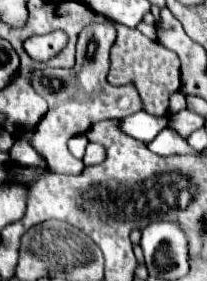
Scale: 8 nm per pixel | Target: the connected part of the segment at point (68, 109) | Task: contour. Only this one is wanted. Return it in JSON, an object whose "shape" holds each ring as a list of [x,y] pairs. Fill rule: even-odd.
{"shape":[[[112,20],[92,22],[78,34],[78,50],[76,50],[76,66],[70,70],[64,68],[44,68],[32,74],[32,88],[48,102],[48,112],[42,118],[42,154],[48,166],[56,173],[79,174],[84,164],[76,159],[66,148],[68,138],[74,134],[84,134],[90,126],[106,118],[124,118],[142,110],[142,98],[132,84],[128,86],[112,86],[106,82],[106,74],[110,70],[110,48],[116,40],[116,26]],[[128,94],[132,102],[130,108],[118,108],[120,96]]]}

